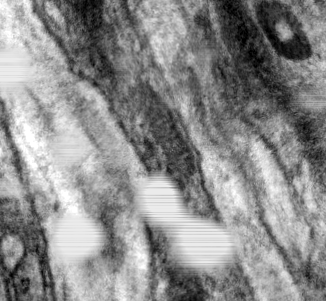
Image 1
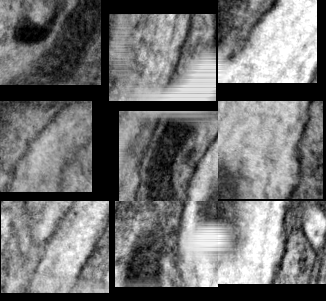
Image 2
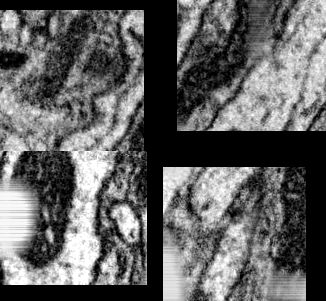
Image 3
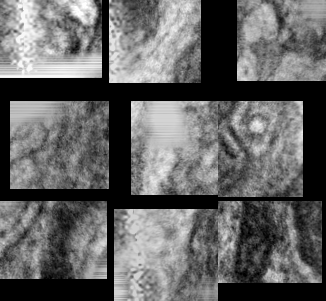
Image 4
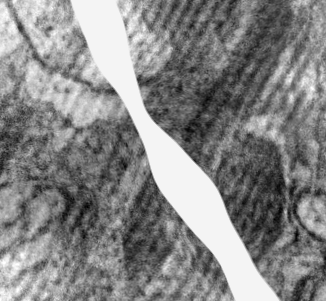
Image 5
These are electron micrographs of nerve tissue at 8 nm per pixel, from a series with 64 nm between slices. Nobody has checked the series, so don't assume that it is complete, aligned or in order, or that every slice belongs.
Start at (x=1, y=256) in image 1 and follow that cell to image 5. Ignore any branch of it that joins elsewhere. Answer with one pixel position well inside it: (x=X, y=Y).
(x=315, y=212)

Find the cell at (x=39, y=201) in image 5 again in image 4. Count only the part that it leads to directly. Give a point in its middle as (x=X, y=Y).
(x=31, y=137)

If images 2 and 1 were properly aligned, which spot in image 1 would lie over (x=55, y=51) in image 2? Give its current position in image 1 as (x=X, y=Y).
(x=268, y=65)

